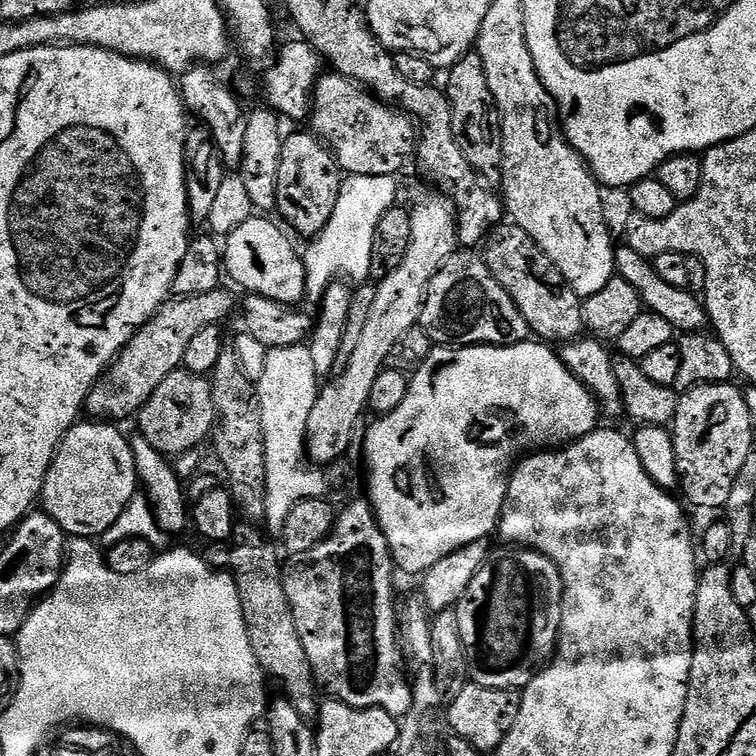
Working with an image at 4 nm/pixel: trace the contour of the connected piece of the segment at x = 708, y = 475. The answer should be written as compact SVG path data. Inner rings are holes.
M729 382L726 384L700 384L697 388L689 388L677 399L676 416L673 418L670 425L671 436L674 446L674 454L677 458L677 470L679 472L679 487L684 488L684 492L688 495L687 503L689 505L697 504L700 508L720 508L723 509L727 505L730 498L730 489L734 487L734 478L738 478L738 470L742 470L742 466L746 463L746 454L750 454L750 446L754 442L754 425L750 420L750 410L746 408L746 398L743 391L738 387L735 388L735 383Z

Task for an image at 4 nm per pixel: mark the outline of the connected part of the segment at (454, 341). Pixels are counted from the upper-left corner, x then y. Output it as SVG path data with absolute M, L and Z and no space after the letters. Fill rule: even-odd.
M457 254L438 270L438 274L428 283L428 297L424 299L424 312L420 315L420 324L430 334L436 346L479 346L494 344L507 346L523 344L529 339L530 329L526 318L510 298L510 294L494 278L494 274L484 265L479 255L463 256Z

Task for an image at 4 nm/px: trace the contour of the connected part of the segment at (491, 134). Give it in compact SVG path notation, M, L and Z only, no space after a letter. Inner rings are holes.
M473 50L454 67L447 69L446 76L446 95L452 107L452 137L477 174L484 177L491 172L499 173L504 167L502 126L490 82L486 82L486 66L482 64L482 58Z

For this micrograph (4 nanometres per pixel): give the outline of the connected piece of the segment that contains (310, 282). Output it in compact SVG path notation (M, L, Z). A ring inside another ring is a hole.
M349 175L341 183L338 202L334 206L334 214L330 214L330 222L326 222L320 235L309 243L312 245L302 252L306 296L309 301L321 300L329 284L337 278L364 282L372 276L374 230L378 230L378 222L382 222L382 214L386 214L386 210L397 207L396 182L398 182L396 176Z

